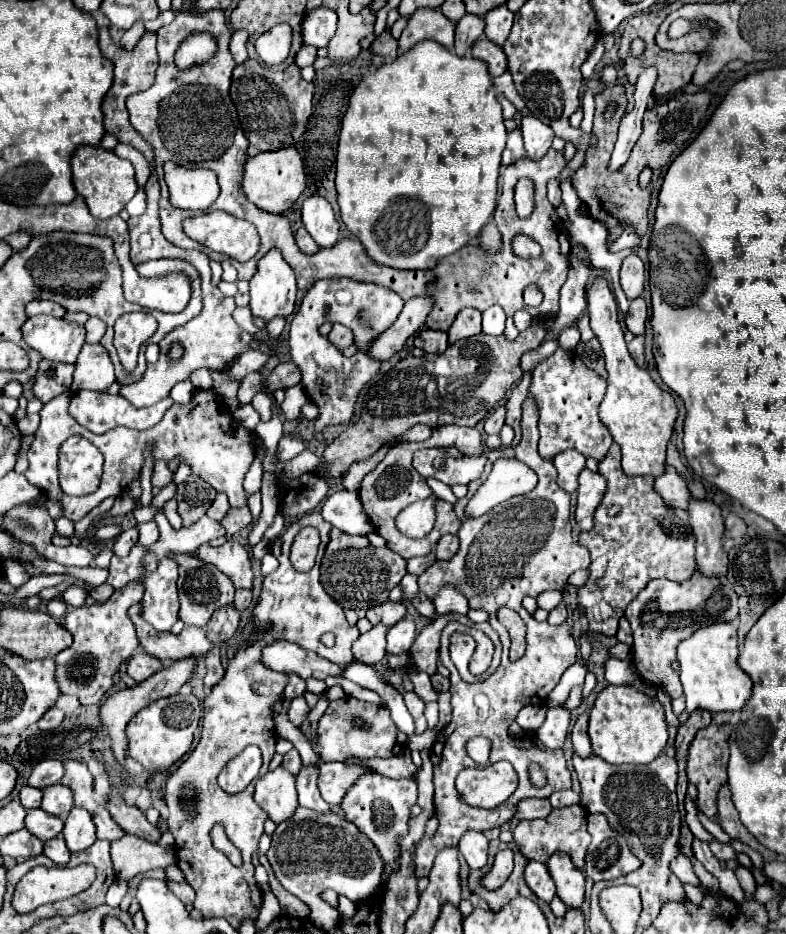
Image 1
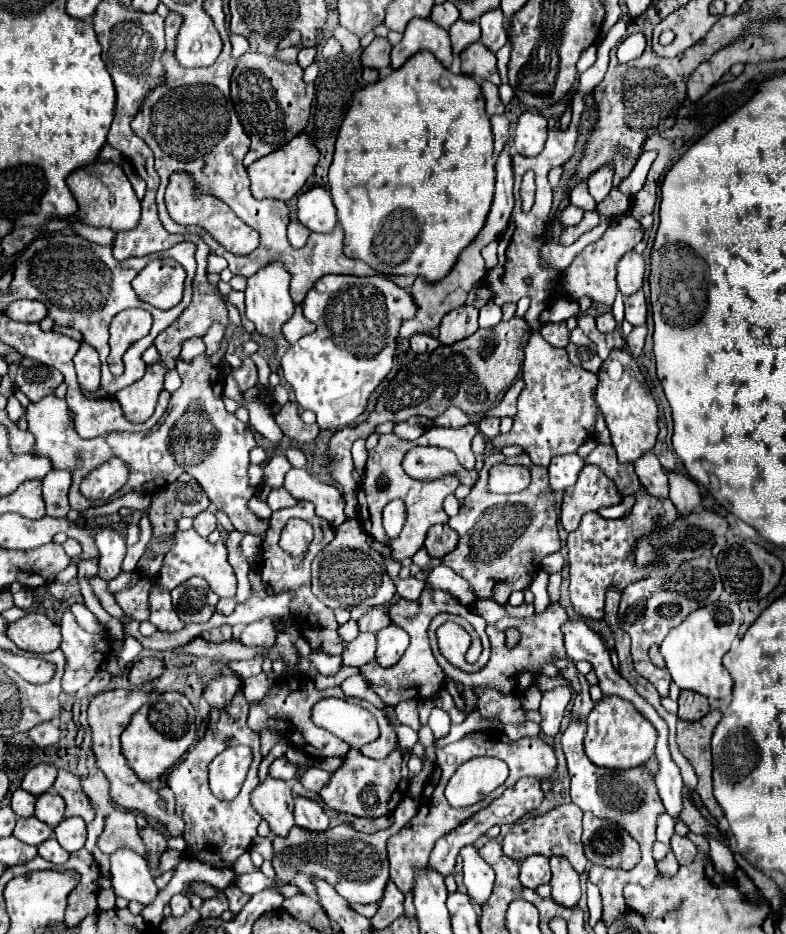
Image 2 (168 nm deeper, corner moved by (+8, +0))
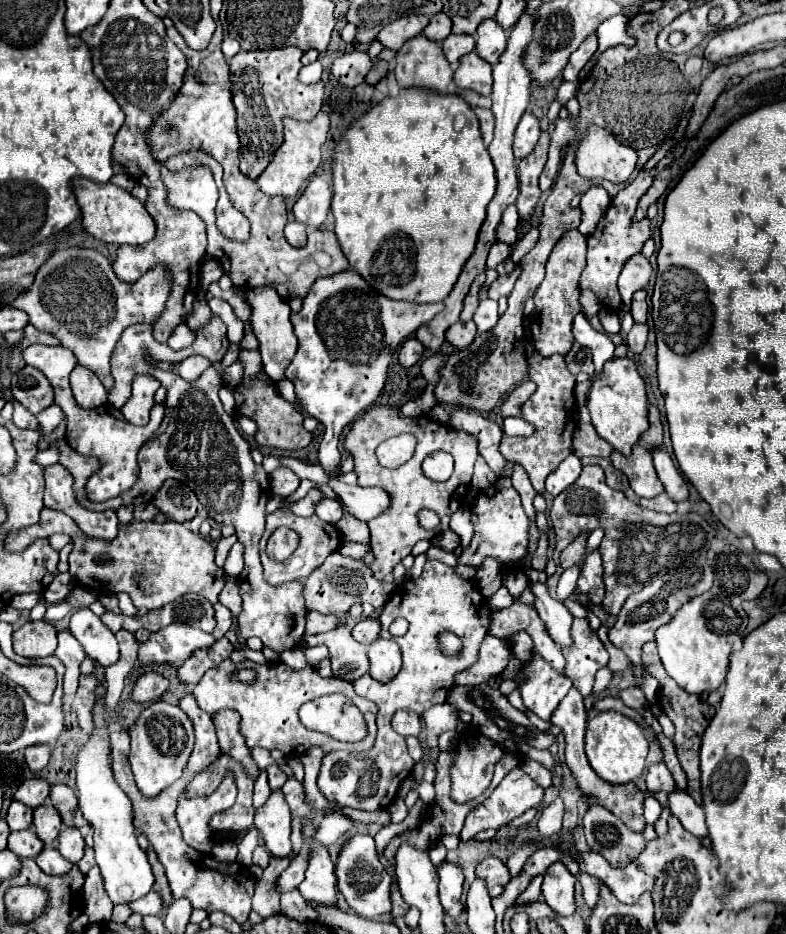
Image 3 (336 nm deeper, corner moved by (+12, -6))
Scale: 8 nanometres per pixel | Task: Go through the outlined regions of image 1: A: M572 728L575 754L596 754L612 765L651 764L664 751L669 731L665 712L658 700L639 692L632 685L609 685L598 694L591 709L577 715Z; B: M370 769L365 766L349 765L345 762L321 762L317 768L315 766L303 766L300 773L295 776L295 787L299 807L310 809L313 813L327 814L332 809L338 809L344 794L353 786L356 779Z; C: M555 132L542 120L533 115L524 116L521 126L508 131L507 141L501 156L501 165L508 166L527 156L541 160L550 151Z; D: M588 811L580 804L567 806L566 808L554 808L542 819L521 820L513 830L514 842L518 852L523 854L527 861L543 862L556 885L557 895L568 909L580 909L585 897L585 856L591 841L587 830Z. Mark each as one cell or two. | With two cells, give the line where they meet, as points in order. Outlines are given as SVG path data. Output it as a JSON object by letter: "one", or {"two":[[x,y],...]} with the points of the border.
{"A":{"two":[[588,712],[587,733],[593,752]]},"B":{"two":[[318,768],[317,789],[320,795],[333,808]]},"C":{"two":[[520,126],[522,145],[526,155]]},"D":{"two":[[545,863],[556,851],[561,851],[583,872]]}}

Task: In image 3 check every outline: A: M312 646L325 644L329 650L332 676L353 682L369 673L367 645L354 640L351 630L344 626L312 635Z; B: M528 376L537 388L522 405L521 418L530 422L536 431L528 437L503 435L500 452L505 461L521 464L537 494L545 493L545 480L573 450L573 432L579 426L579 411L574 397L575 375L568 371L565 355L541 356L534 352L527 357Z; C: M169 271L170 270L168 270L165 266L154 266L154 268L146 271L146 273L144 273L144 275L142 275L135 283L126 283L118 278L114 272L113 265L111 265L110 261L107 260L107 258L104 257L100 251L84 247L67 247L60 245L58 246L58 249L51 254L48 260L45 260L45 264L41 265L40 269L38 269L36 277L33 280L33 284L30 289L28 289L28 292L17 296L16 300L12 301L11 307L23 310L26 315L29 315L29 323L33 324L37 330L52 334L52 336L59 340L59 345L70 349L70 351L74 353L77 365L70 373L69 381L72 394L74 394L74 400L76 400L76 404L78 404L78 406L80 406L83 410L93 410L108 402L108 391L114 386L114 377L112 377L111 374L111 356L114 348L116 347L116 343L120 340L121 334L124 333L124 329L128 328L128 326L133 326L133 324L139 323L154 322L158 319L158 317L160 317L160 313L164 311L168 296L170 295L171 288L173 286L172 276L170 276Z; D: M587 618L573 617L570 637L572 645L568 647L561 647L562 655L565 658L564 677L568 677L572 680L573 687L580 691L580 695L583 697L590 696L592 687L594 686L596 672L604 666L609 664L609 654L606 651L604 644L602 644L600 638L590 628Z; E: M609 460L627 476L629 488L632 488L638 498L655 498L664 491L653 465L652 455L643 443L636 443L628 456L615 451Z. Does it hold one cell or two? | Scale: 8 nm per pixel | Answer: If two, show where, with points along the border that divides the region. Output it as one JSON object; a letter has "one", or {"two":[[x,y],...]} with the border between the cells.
{"A":"one","B":"one","C":{"two":[[77,365],[87,367],[107,391]]},"D":"one","E":"one"}

